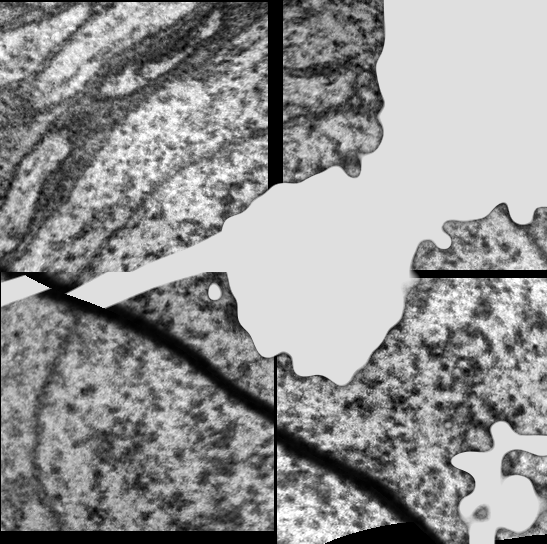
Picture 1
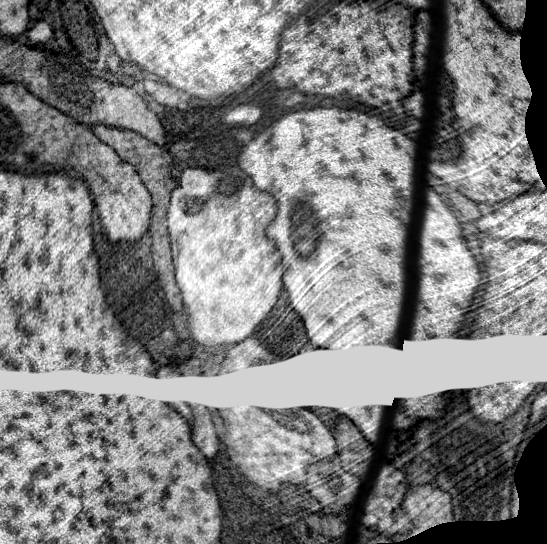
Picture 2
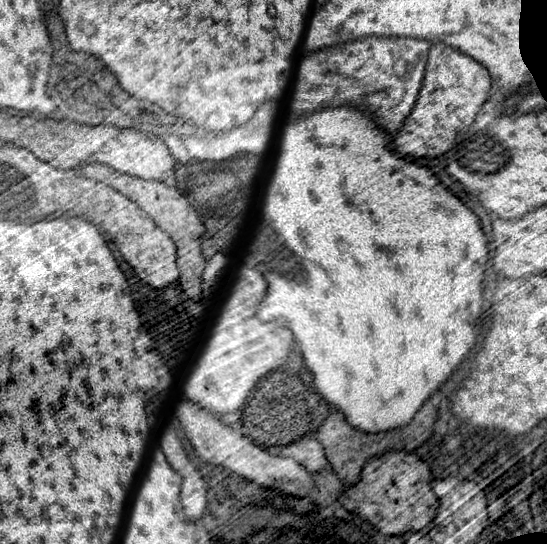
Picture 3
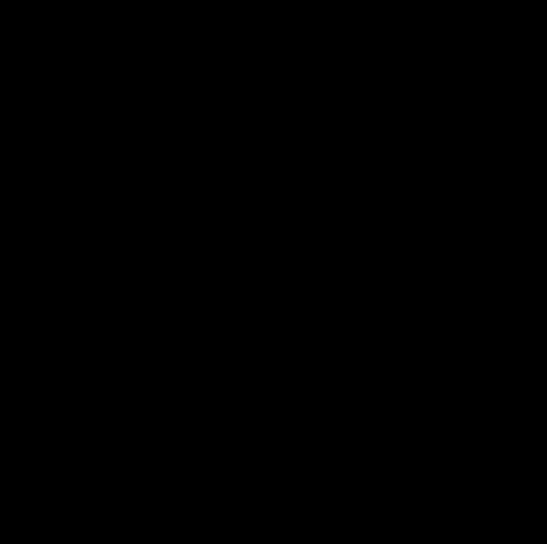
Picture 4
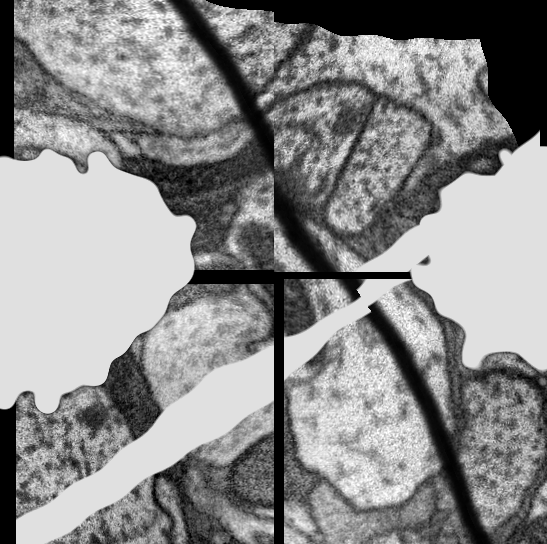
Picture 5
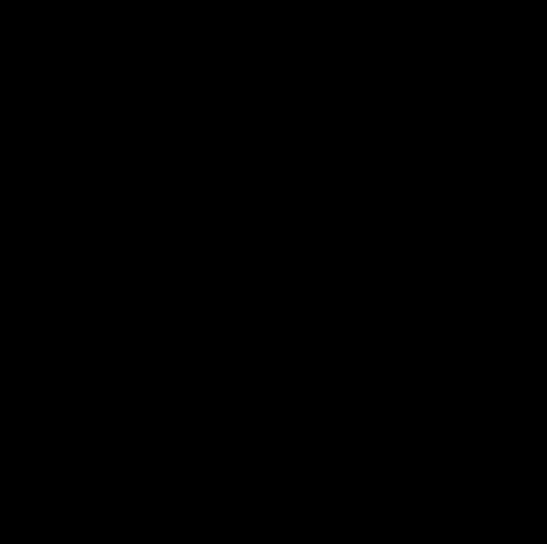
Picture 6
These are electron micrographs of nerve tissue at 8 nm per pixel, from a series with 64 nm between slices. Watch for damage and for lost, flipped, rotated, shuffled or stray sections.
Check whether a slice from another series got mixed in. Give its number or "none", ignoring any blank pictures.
1

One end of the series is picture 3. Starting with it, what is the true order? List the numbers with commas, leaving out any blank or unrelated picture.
3, 5, 2

